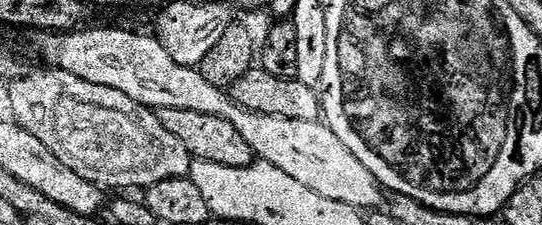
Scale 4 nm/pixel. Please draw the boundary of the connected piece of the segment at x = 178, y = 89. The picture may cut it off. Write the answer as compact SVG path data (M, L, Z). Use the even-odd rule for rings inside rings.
M90 27L41 34L40 55L48 62L45 64L58 71L74 73L74 77L82 77L82 81L90 81L90 85L118 89L118 93L126 93L126 97L142 107L186 109L222 117L242 133L257 160L282 169L282 173L290 173L294 181L306 185L306 189L314 189L318 197L330 197L330 201L342 201L342 205L357 209L376 209L385 202L385 188L381 187L374 173L370 173L370 169L366 169L366 165L362 165L362 161L358 161L358 157L334 137L327 123L270 117L266 113L248 111L235 103L225 88L210 85L197 68L178 65L178 61L166 53L160 40L151 34L139 35L120 27Z

